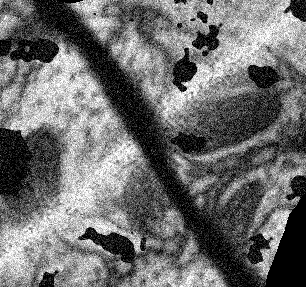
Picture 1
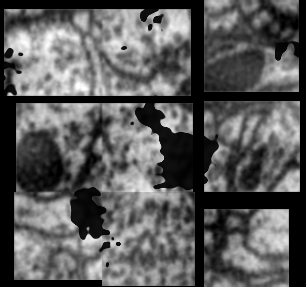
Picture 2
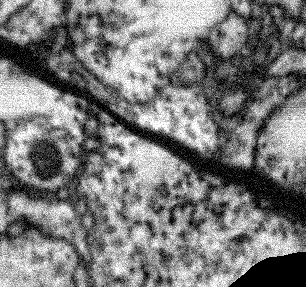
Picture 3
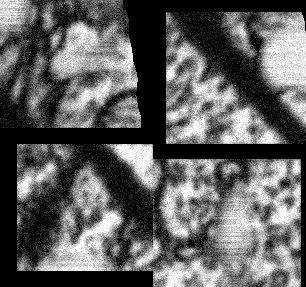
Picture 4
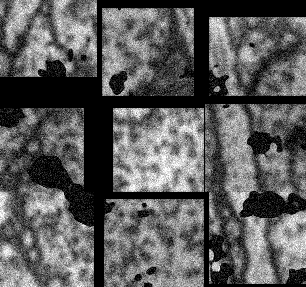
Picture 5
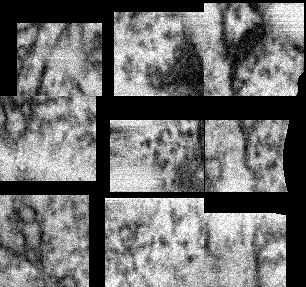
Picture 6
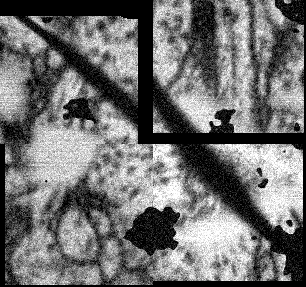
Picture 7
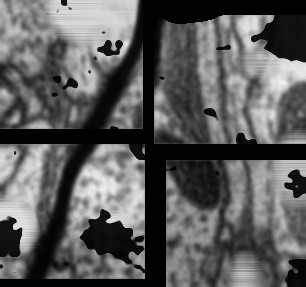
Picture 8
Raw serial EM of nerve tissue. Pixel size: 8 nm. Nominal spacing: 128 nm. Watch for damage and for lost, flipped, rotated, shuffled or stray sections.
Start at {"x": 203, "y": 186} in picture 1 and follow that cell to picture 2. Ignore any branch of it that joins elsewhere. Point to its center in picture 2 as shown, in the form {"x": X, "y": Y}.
{"x": 230, "y": 130}

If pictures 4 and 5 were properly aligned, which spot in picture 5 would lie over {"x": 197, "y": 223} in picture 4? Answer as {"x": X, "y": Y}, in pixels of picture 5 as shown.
{"x": 3, "y": 211}

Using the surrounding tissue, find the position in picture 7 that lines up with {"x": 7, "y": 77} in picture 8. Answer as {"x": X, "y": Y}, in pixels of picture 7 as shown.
{"x": 21, "y": 65}

